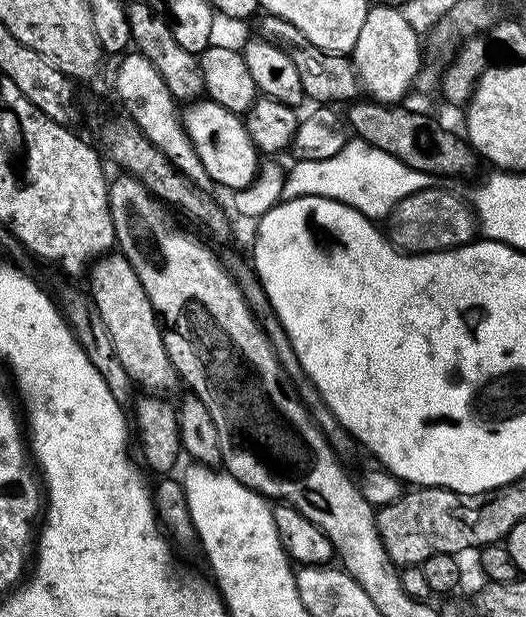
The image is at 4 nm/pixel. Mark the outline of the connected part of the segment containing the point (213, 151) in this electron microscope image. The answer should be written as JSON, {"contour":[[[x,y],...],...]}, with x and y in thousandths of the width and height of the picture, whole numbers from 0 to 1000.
{"contour":[[[388,157],[378,164],[359,165],[348,175],[346,191],[350,211],[357,214],[376,254],[384,254],[384,267],[405,298],[420,297],[426,303],[437,303],[443,311],[477,300],[489,284],[490,246],[475,229],[475,216],[466,209],[458,188]]]}

